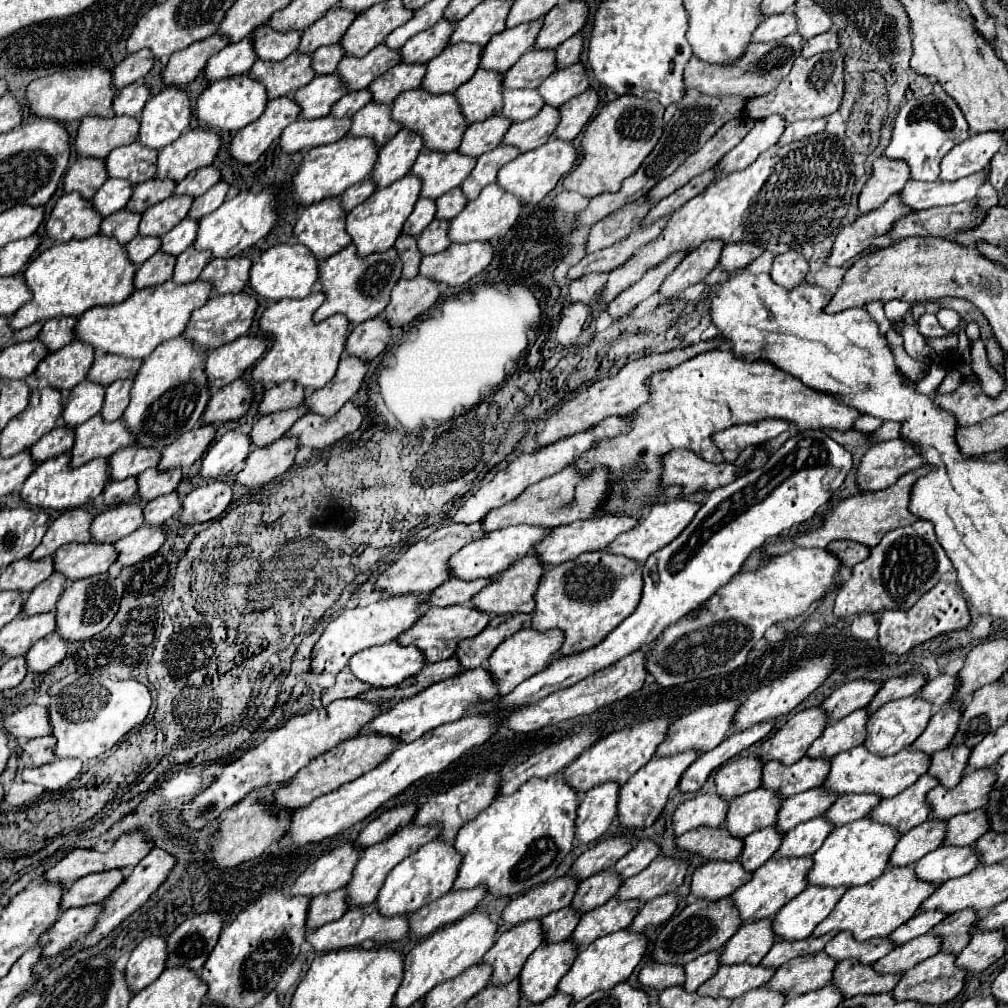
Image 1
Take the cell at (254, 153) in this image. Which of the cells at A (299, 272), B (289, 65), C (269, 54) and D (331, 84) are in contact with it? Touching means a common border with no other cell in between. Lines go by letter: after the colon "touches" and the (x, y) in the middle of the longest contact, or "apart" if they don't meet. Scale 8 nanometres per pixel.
A: apart
B: touches (279, 96)
C: apart
D: touches (296, 105)

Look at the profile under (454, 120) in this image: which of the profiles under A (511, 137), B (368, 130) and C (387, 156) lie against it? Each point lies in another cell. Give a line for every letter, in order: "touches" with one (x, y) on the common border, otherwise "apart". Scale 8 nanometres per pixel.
A: apart
B: touches (394, 119)
C: touches (418, 134)

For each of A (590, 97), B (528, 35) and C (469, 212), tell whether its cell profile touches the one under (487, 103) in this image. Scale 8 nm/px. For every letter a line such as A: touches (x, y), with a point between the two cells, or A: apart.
A: apart
B: touches (490, 71)
C: apart

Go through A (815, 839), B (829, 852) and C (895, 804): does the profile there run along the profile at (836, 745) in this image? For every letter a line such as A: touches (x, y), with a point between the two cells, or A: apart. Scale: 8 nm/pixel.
A: apart
B: apart
C: apart

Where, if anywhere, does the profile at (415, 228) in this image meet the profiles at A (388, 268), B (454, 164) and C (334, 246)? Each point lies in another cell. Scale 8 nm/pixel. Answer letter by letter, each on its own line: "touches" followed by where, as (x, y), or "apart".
A: apart
B: touches (427, 198)
C: apart

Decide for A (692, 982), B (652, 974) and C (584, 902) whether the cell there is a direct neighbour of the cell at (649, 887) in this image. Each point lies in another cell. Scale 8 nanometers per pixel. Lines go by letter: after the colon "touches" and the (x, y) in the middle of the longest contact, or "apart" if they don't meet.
A: apart
B: apart
C: touches (618, 889)

